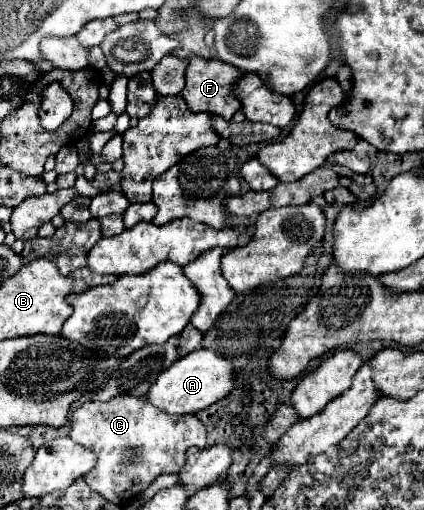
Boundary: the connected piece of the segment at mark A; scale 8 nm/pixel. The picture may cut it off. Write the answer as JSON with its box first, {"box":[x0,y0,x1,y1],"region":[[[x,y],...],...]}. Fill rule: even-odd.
{"box":[146,349,236,415],"region":[[[198,349],[182,357],[182,361],[170,365],[170,369],[162,371],[156,379],[156,385],[150,387],[150,393],[146,397],[150,399],[150,403],[154,403],[156,407],[168,413],[176,413],[176,415],[196,413],[224,399],[234,389],[234,381],[236,375],[228,357],[222,357],[212,349]]]}

